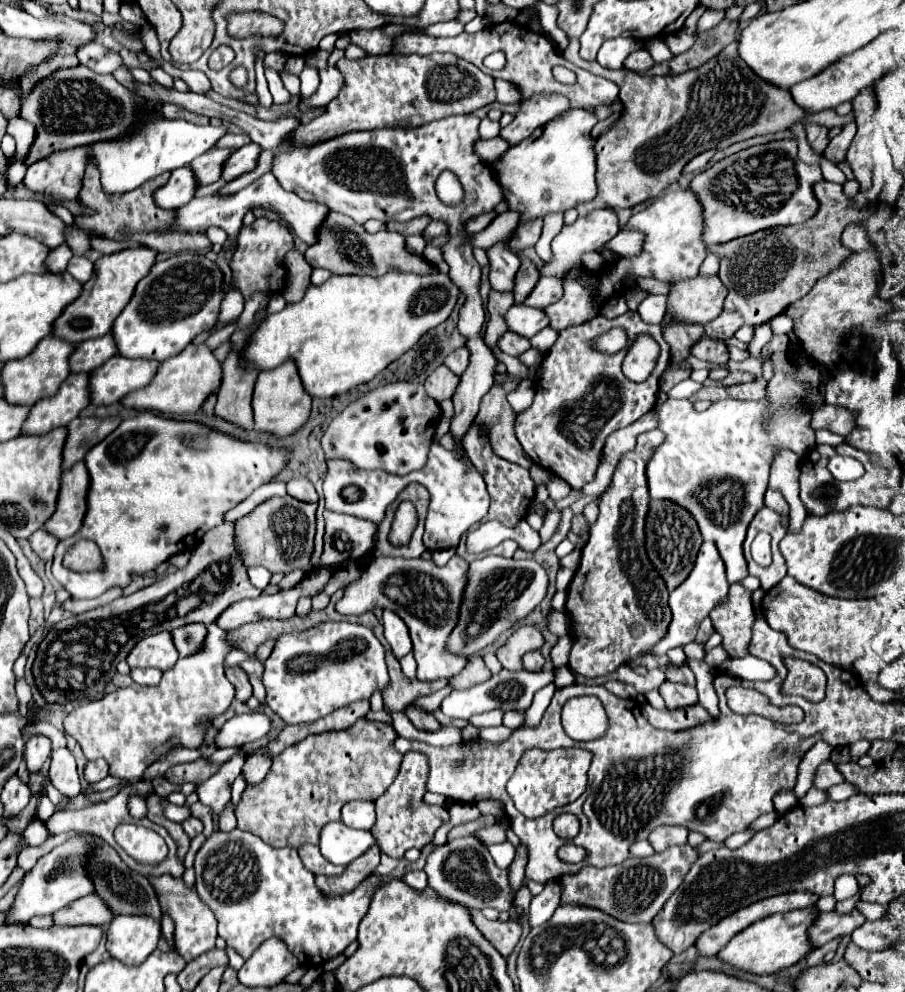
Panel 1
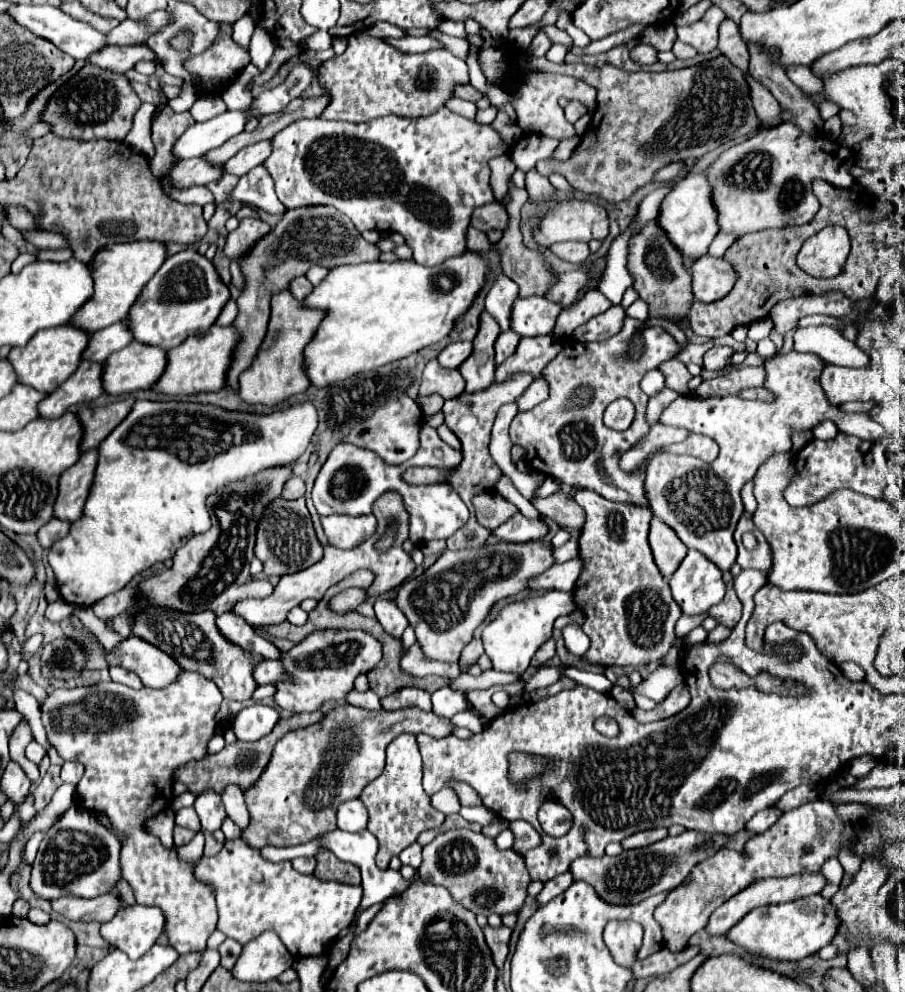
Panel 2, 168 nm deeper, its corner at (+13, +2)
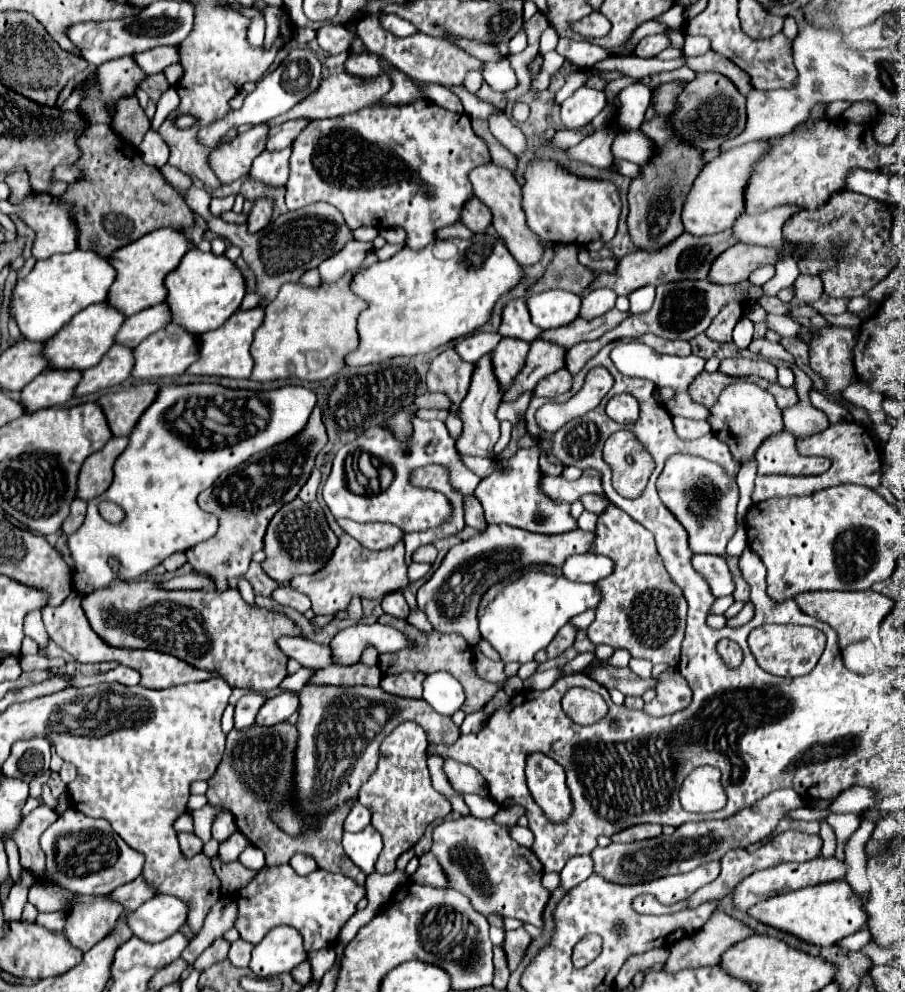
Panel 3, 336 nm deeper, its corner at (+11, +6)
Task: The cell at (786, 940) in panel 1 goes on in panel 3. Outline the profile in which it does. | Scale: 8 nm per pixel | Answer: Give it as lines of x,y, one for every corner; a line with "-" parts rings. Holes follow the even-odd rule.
846,880
842,882
824,882
818,886
808,886
796,892
786,892
772,896
764,902
758,902
748,910
748,914
766,926
772,926
776,930
782,930
786,934
796,936
802,942
814,944
814,946
832,946
844,936
850,936
858,932
864,922
864,898
858,898
850,884

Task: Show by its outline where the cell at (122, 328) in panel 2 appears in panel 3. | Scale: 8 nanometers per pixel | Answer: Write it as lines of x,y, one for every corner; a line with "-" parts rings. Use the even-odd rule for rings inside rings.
156,304
150,306
134,316
128,316
124,320
124,324
120,326
118,334
116,334
116,344
134,348
138,346
146,336
162,330
164,326
168,326
170,322
170,314
168,314
168,306
166,304

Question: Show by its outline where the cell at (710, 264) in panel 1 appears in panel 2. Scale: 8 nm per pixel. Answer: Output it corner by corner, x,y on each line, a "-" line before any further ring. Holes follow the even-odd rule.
720,232
714,242
710,244
710,250
708,254
714,254
714,256
724,256
724,252
738,240
740,236
738,234
730,234
730,232

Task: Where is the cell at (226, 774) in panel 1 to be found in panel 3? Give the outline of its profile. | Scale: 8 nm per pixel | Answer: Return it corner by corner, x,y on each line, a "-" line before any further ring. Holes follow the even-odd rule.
222,810
222,812
216,816
214,824
212,824
212,836
214,836
218,842
222,842
222,840
226,840
234,830
236,830
236,822
234,822
232,814
230,814
228,810

